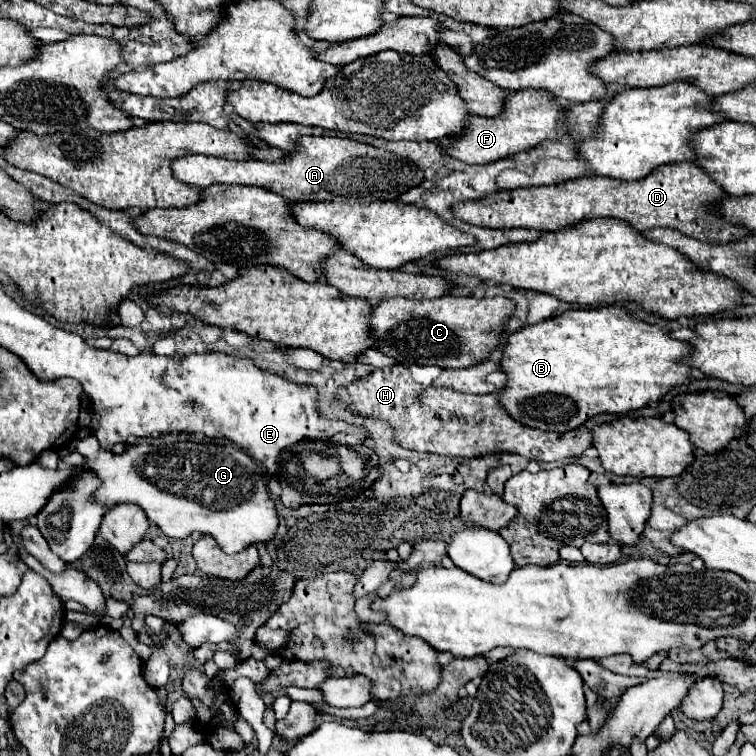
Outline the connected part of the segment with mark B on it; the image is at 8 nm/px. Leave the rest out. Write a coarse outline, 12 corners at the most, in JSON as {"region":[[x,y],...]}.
{"region":[[621,308],[507,338],[513,420],[567,432],[689,382],[687,342]]}

